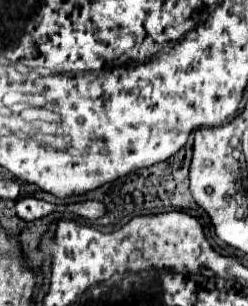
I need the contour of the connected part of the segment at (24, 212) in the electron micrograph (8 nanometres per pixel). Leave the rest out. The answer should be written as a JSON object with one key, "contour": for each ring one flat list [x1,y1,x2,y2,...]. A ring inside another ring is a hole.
{"contour":[[24,196,16,202,16,214,22,220,36,220,36,218,44,218,48,214,52,214,52,204,42,200,42,198,34,198,34,196]]}

